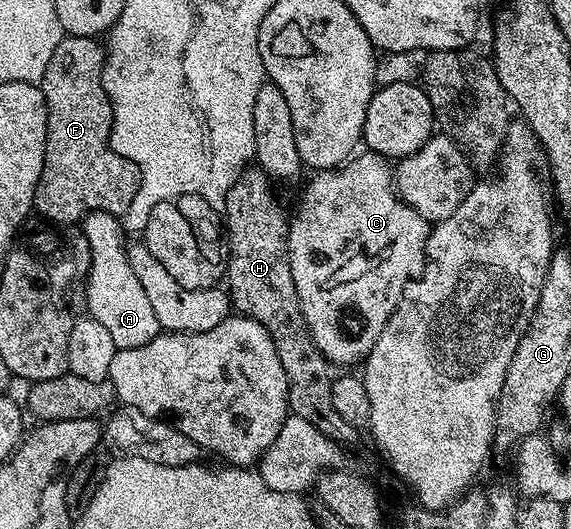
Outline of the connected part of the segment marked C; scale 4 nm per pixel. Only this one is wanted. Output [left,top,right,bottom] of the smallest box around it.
[287,150,429,365]

